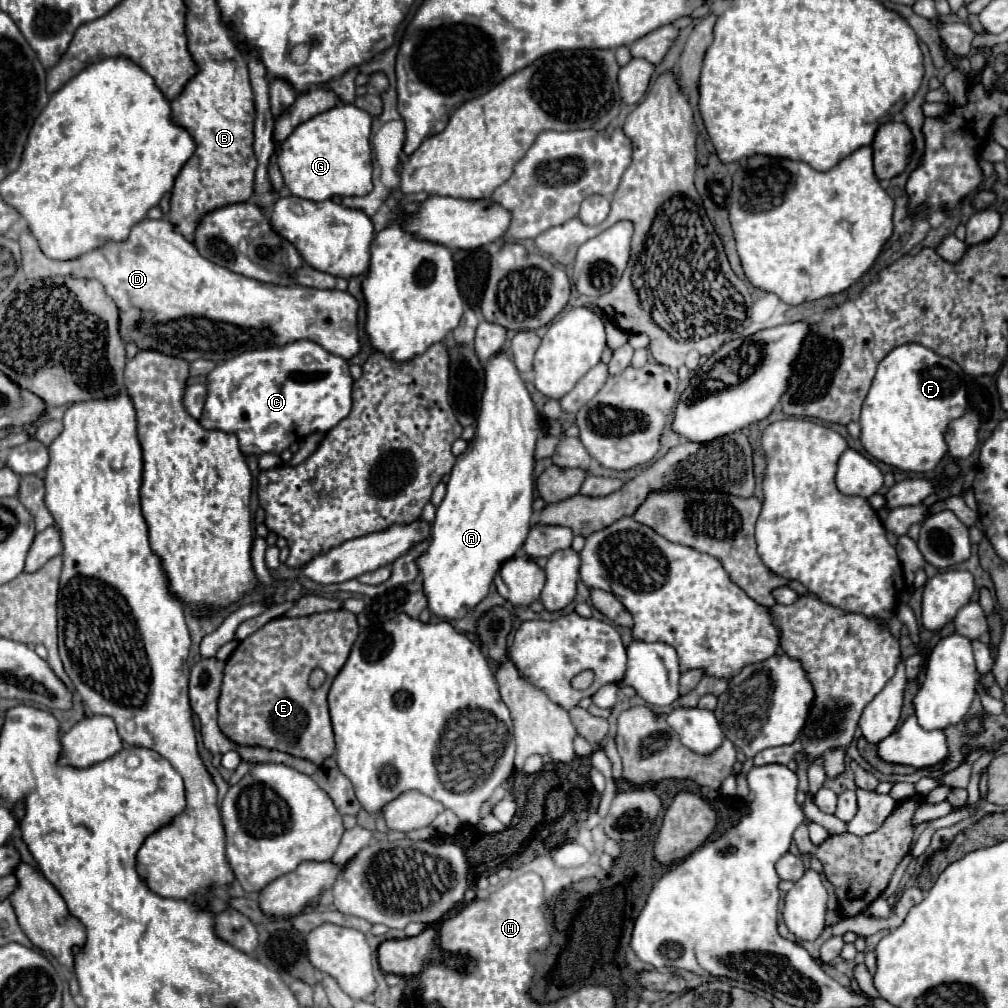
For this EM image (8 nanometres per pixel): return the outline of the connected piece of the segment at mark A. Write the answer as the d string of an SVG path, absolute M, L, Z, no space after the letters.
M507 352L495 354L485 368L485 392L481 400L481 412L477 418L475 438L469 448L457 458L451 478L447 482L445 498L437 506L435 520L431 524L429 548L415 562L423 578L423 592L427 608L437 618L459 620L471 608L475 608L489 592L489 586L499 572L501 564L511 560L523 546L531 530L531 502L533 502L533 450L537 440L539 418L533 400L519 376L511 356Z

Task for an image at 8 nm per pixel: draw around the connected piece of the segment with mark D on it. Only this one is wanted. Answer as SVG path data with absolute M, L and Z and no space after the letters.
M149 220L135 224L129 238L125 242L109 242L95 252L83 254L79 260L59 262L47 260L35 238L29 230L23 230L19 236L21 254L23 254L23 272L31 280L45 280L53 276L73 276L99 280L107 292L107 296L117 304L119 310L119 334L121 340L133 342L137 350L157 350L167 356L183 358L187 362L195 362L199 358L223 362L231 356L239 356L239 352L271 348L279 344L289 344L295 340L311 340L321 344L327 352L349 360L359 352L357 338L357 300L341 290L317 290L305 288L299 284L267 284L243 274L235 274L223 266L217 266L203 258L195 246L185 240L169 220Z

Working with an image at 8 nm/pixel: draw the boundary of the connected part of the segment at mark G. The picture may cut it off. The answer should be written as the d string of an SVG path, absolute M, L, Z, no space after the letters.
M353 104L335 106L327 112L321 112L321 114L313 116L311 120L299 124L291 132L291 136L287 136L283 140L281 152L277 156L277 166L281 170L285 186L289 188L289 192L293 196L307 198L307 200L327 200L331 196L365 196L365 194L369 194L373 190L369 136L371 136L371 116Z

